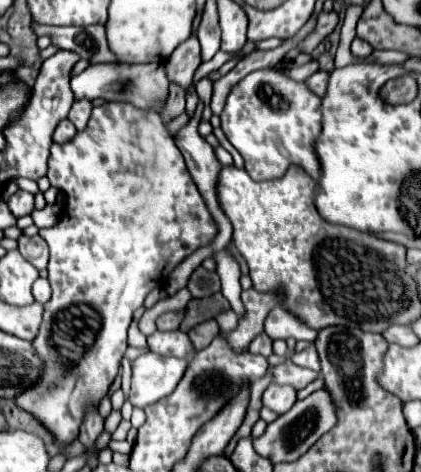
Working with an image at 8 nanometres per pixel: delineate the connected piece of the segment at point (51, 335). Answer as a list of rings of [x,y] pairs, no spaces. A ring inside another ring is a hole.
[[[105,102],[103,106],[93,108],[85,132],[77,132],[67,144],[53,144],[47,178],[66,199],[59,222],[53,228],[39,230],[39,236],[45,238],[51,250],[47,270],[53,296],[43,306],[43,324],[37,340],[33,340],[33,348],[45,364],[49,364],[49,376],[43,376],[33,392],[17,396],[17,404],[41,420],[61,444],[67,444],[79,434],[85,404],[89,404],[89,400],[99,404],[117,376],[127,348],[127,328],[133,320],[133,312],[143,306],[145,296],[155,286],[159,288],[169,278],[179,262],[195,250],[209,246],[219,234],[219,228],[161,116],[129,104]],[[57,338],[73,338],[75,346],[83,350],[83,356],[73,358],[77,362],[69,362],[71,358],[65,360],[55,348]]]

